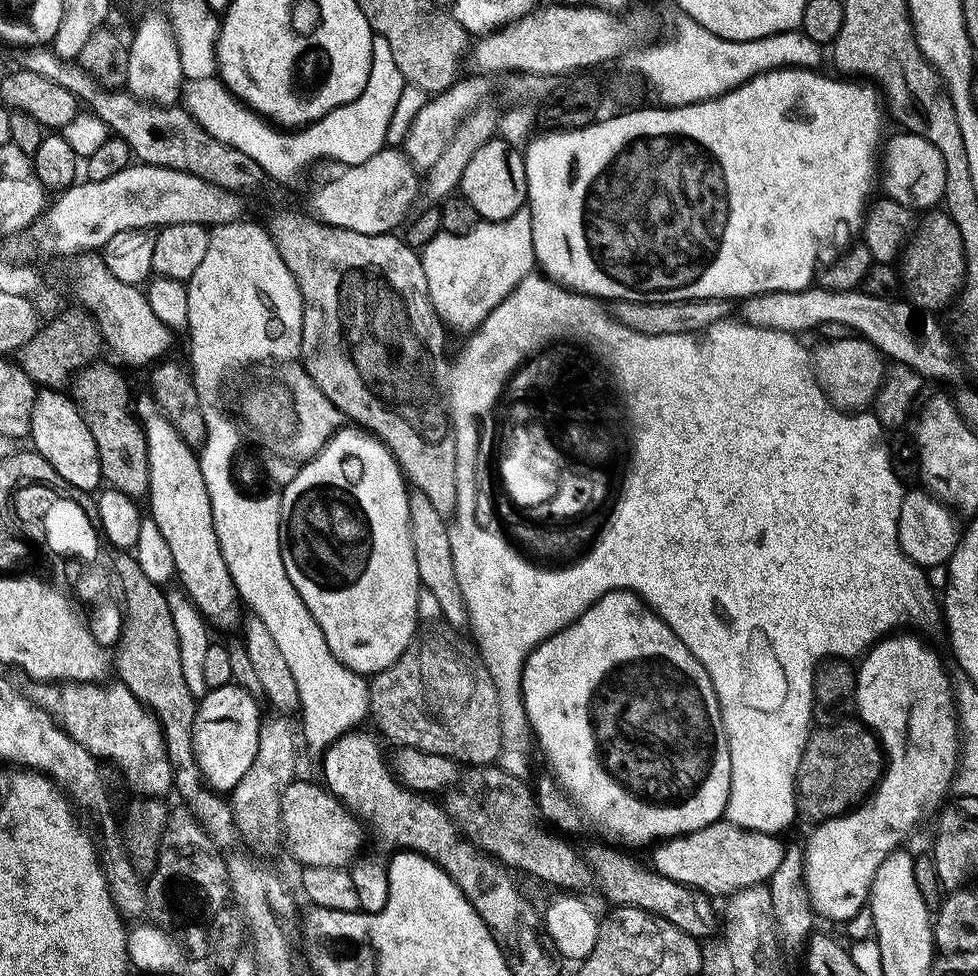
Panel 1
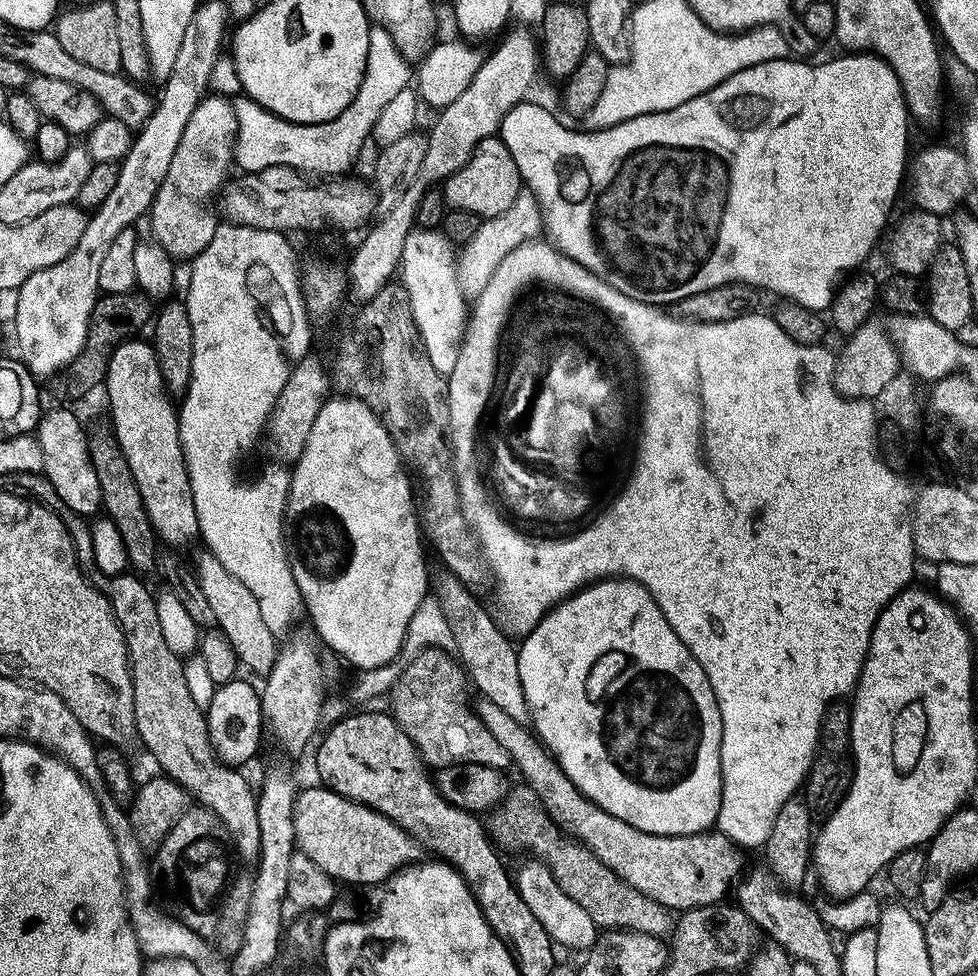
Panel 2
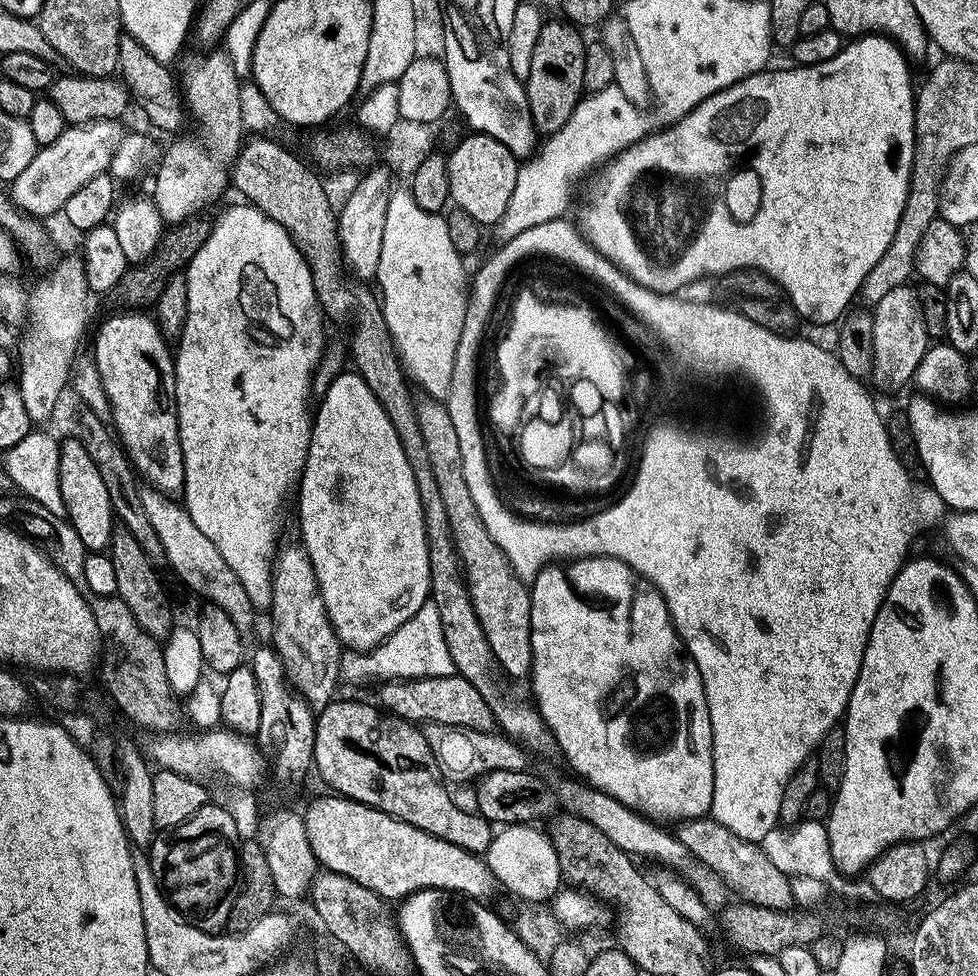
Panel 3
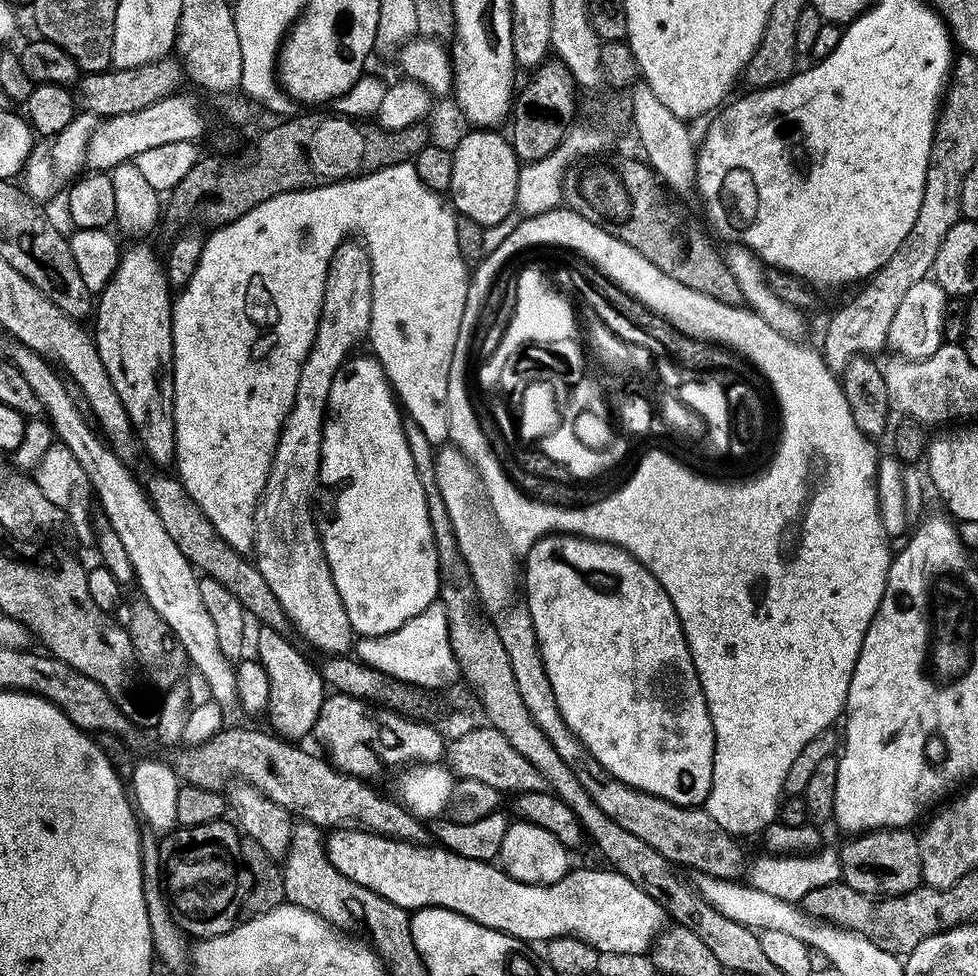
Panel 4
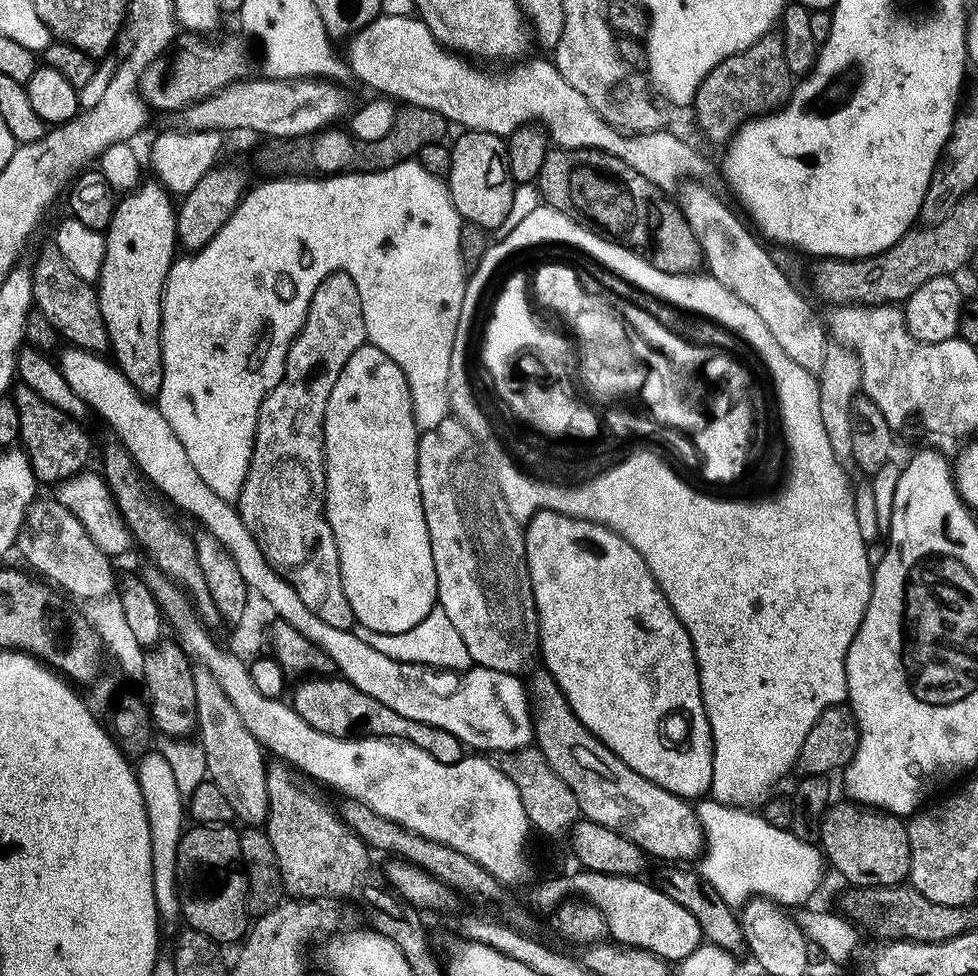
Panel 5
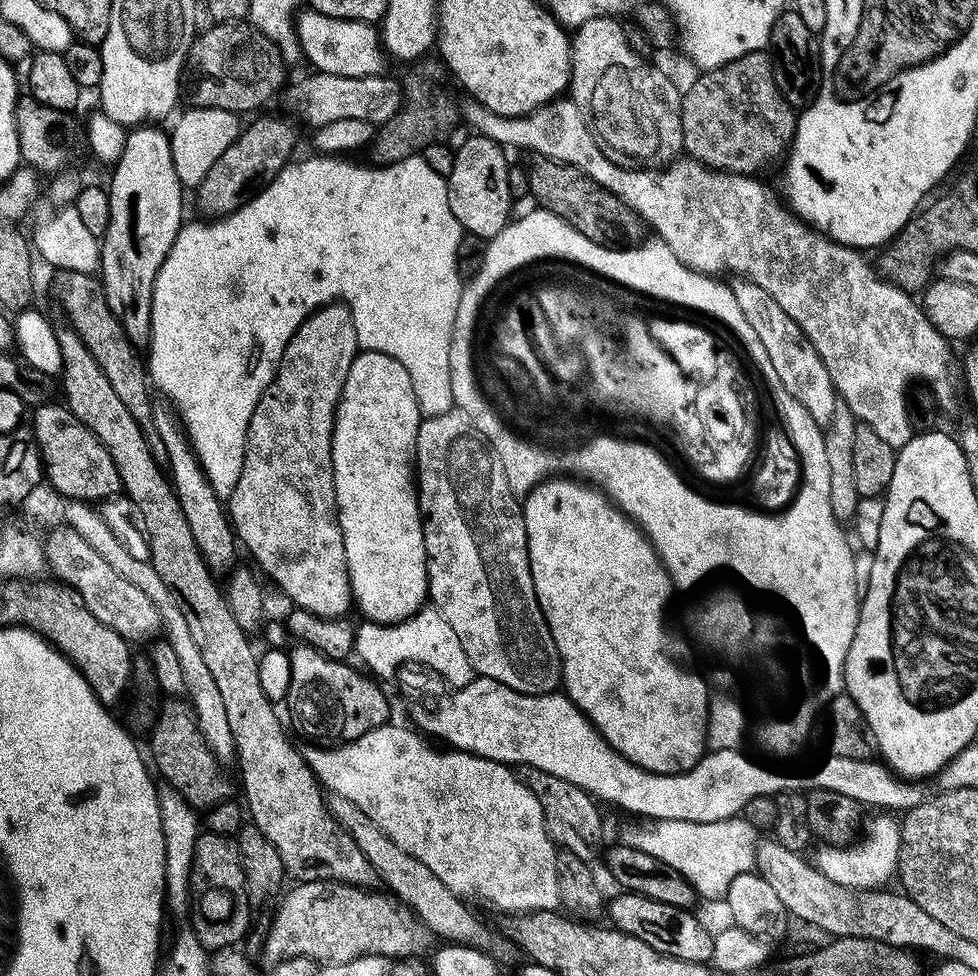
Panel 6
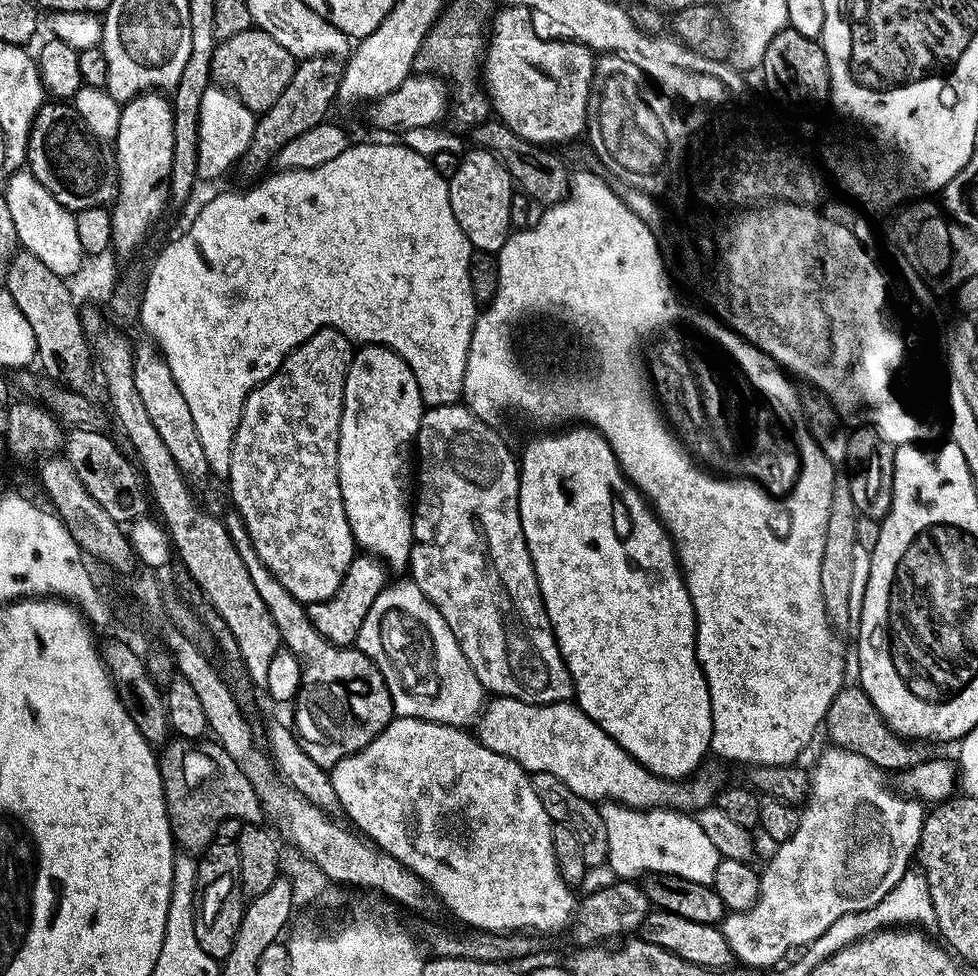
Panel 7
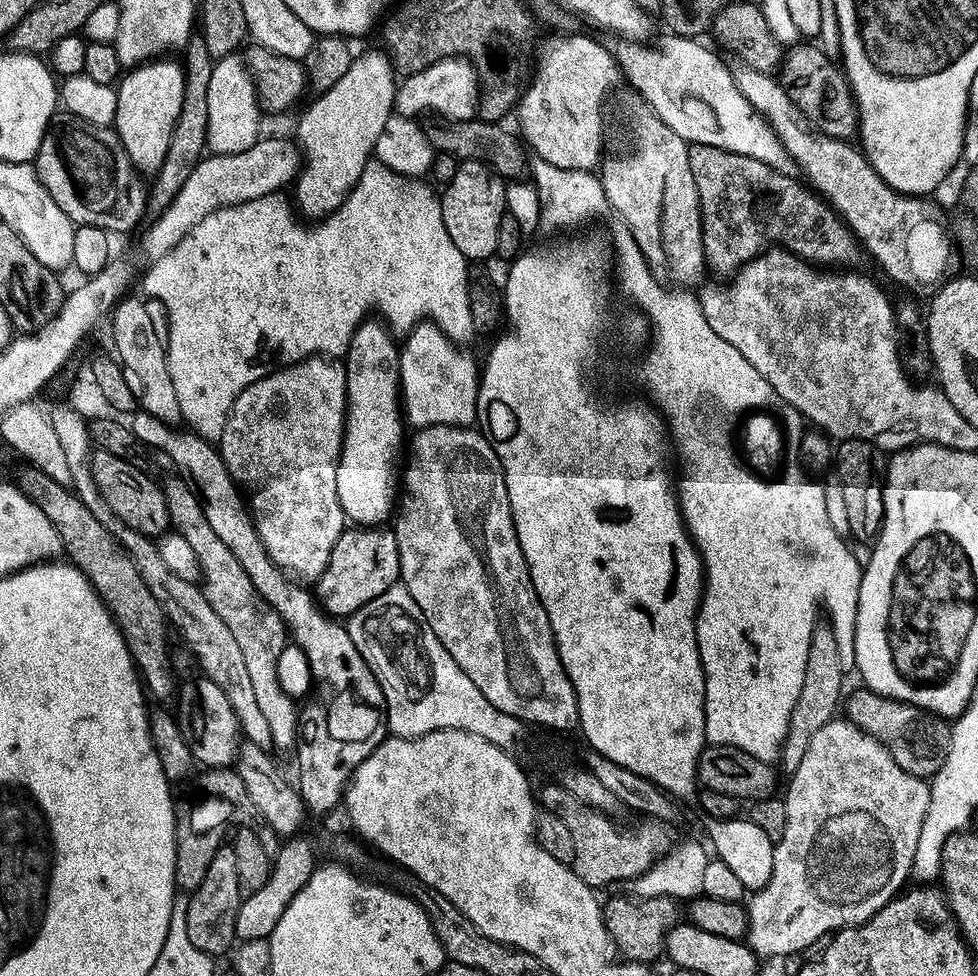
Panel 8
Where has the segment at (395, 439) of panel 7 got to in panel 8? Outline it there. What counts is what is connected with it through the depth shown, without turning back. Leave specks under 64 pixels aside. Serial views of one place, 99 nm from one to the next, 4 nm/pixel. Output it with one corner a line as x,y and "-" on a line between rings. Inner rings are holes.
366,318
356,328
350,338
350,346
343,357
344,377
348,387
348,403
344,421
344,442
340,458
336,465
338,474
338,498
345,517
356,526
380,526
393,515
398,500
398,468
396,459
400,456
400,447
405,447
404,428
406,421
402,415
400,399
400,348
392,339
393,333
379,319

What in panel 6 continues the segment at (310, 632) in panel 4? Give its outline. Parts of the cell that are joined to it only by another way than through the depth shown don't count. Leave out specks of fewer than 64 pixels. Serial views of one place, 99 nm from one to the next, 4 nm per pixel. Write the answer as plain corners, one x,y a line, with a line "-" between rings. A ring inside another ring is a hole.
333,302
317,308
308,315
298,326
296,333
290,338
286,350
282,354
280,364
276,367
276,376
266,386
258,406
254,406
254,414
250,418
248,427
248,440
244,443
244,461
242,474
238,474
238,486
234,486
232,495
227,497
226,511
231,519
237,541
252,551
254,559
260,563
261,568
269,578
293,600
295,607
302,612
309,612
315,616
325,616
331,620
347,617
348,607
353,607
352,587
348,581
348,567
346,566
346,550
340,529
340,521
336,515
336,487
332,473
332,431
336,425
336,407
340,404
340,395
346,382
346,374
350,374
350,366
358,354
356,331
352,325
352,310
343,302

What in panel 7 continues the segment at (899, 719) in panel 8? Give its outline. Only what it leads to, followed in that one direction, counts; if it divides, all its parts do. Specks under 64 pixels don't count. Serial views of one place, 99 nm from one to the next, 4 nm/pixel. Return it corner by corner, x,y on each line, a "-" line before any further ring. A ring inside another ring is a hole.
845,686
837,692
824,715
822,732
828,735
829,745
854,752
883,770
907,770
918,760
912,753
913,745
905,737
898,736
892,731
892,727
882,718
882,714
878,714
874,702
870,702
868,695
859,686

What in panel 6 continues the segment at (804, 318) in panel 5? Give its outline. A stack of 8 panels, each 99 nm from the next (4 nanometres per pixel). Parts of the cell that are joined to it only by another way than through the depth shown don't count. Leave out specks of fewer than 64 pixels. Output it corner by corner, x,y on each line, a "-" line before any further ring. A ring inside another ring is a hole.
736,278
731,281
730,287
736,296
738,306
742,306
742,314
746,314
746,322
754,326
754,334
758,334
758,339
762,342
762,347
766,349
766,355
770,357
770,363
774,365
774,374
776,379
782,382
784,391
789,392
791,396
804,406
810,418
821,426
826,426
834,417
835,406
838,403
836,387
814,346
806,338
806,334
800,327
793,322
752,280
747,278

